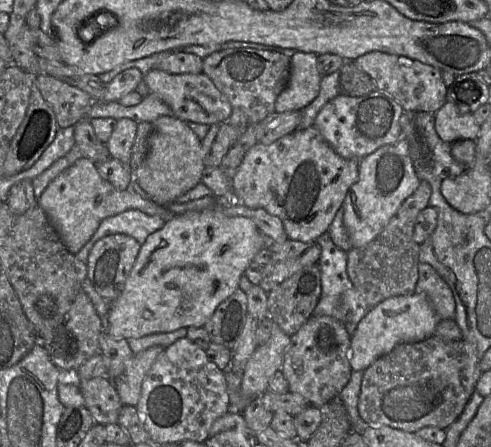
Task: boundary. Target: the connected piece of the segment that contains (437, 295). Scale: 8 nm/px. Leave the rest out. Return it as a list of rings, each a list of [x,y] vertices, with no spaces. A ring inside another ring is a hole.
[[[419,263],[415,292],[427,297],[439,320],[454,320],[456,305],[453,293],[448,284],[428,263]]]

